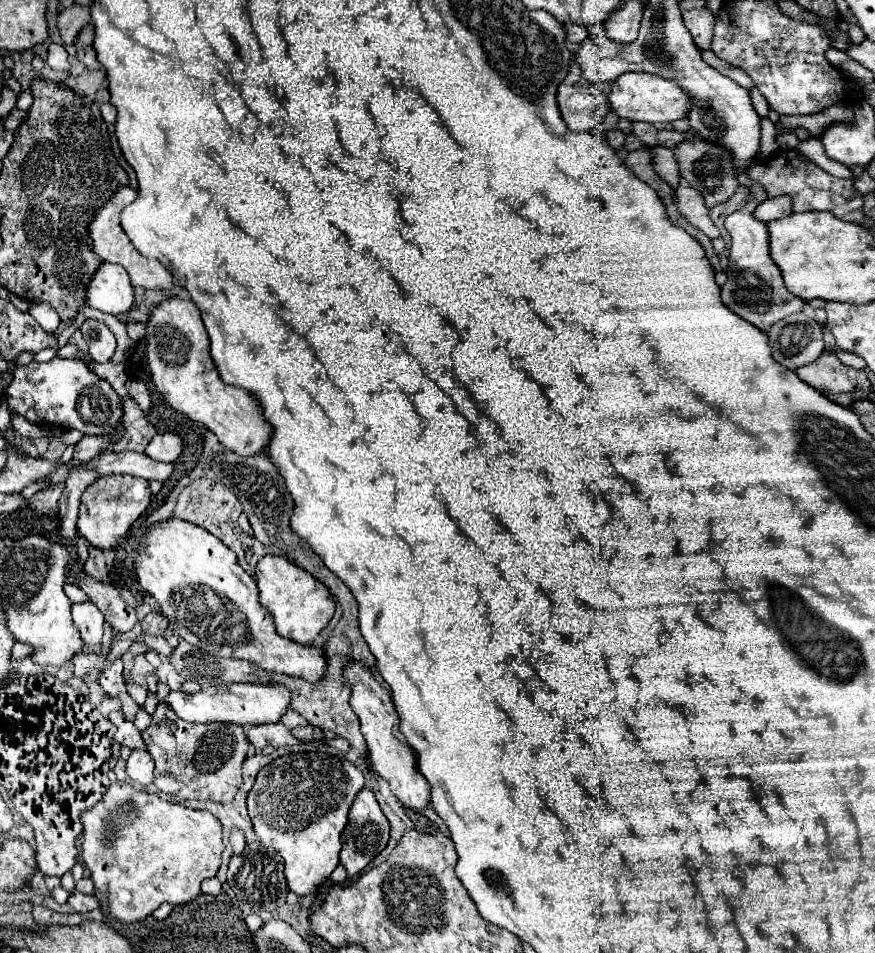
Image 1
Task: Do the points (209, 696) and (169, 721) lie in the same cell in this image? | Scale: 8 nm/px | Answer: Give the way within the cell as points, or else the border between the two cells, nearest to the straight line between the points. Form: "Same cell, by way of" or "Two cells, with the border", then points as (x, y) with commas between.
Two cells, with the border (163, 701), (184, 721), (231, 723), (243, 726), (246, 729)

